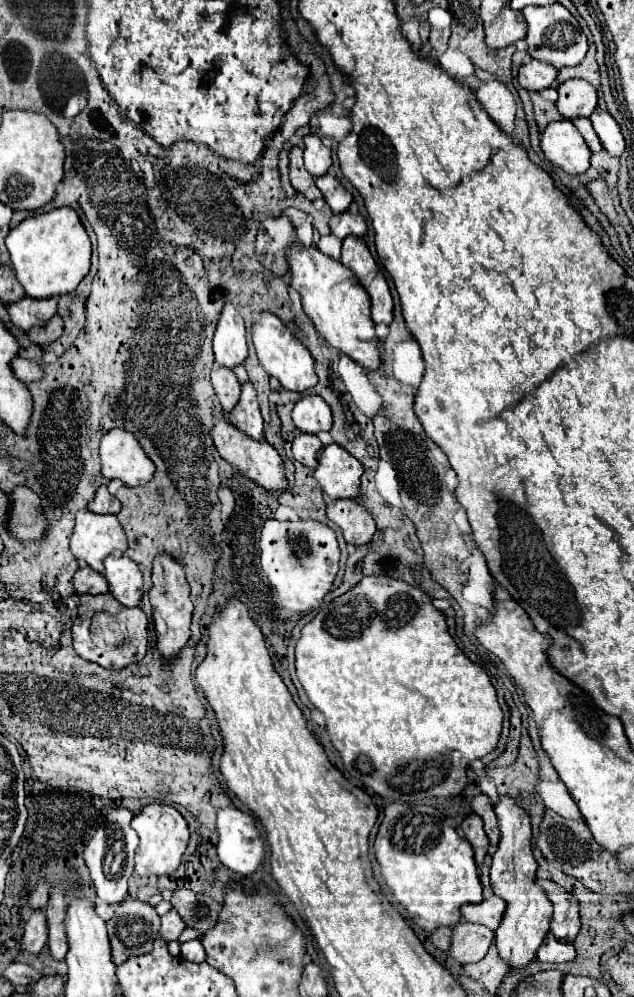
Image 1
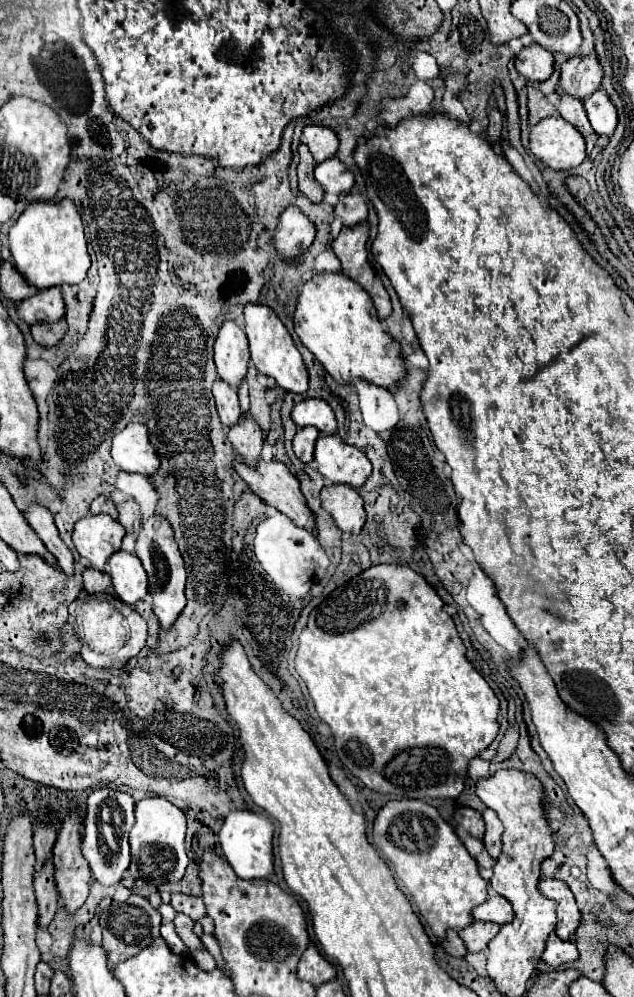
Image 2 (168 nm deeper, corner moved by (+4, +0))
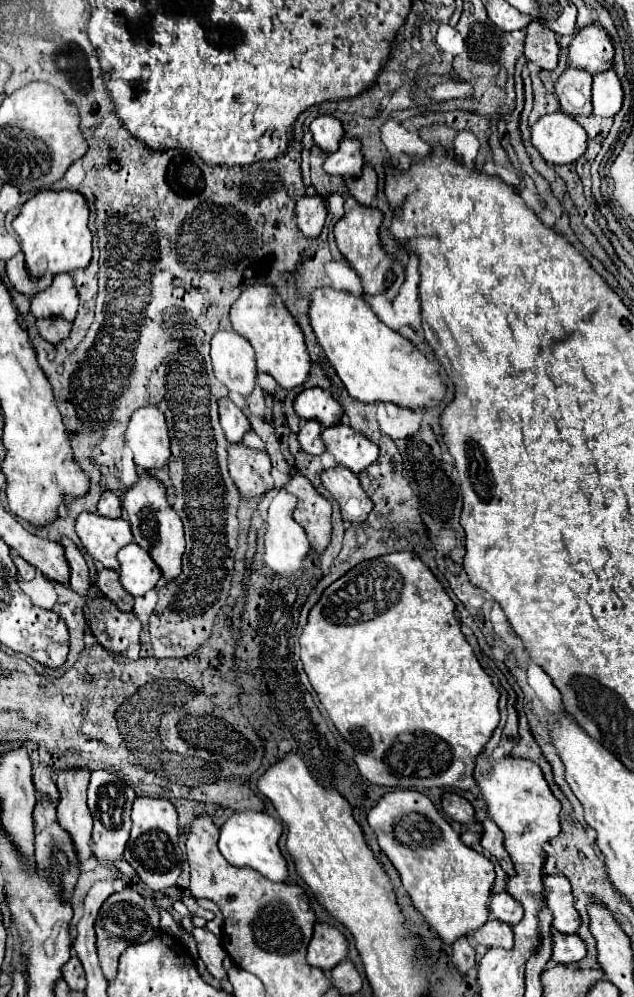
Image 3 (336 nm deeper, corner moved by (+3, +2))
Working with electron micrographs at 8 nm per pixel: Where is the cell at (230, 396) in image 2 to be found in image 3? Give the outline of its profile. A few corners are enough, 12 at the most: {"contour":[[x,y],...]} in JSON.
{"contour":[[229,399],[219,403],[219,419],[229,443],[251,431],[247,415]]}

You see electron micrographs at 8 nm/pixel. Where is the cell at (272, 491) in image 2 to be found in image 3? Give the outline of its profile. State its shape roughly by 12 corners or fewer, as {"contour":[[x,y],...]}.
{"contour":[[301,473],[285,485],[313,553],[331,541],[331,503]]}

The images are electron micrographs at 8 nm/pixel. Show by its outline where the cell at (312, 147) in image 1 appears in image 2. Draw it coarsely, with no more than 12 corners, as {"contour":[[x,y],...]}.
{"contour":[[318,125],[304,127],[304,143],[316,163],[332,159],[336,133]]}

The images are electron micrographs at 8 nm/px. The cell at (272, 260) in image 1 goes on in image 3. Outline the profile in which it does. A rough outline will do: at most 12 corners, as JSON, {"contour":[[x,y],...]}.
{"contour":[[319,193],[297,201],[297,225],[317,237],[327,219],[327,203]]}

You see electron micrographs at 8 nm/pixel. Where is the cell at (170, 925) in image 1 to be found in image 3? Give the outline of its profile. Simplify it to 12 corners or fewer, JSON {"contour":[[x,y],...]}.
{"contour":[[205,927],[193,929],[199,957],[219,981],[227,979],[221,939]]}

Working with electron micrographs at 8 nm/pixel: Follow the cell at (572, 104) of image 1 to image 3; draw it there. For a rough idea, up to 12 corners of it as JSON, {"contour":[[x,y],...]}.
{"contour":[[597,23],[569,45],[571,65],[591,75],[613,65],[613,41]]}

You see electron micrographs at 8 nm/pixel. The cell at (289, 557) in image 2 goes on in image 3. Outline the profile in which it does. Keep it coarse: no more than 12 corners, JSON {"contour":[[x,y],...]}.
{"contour":[[295,495],[269,505],[265,563],[279,575],[301,571],[311,551],[293,519]]}

